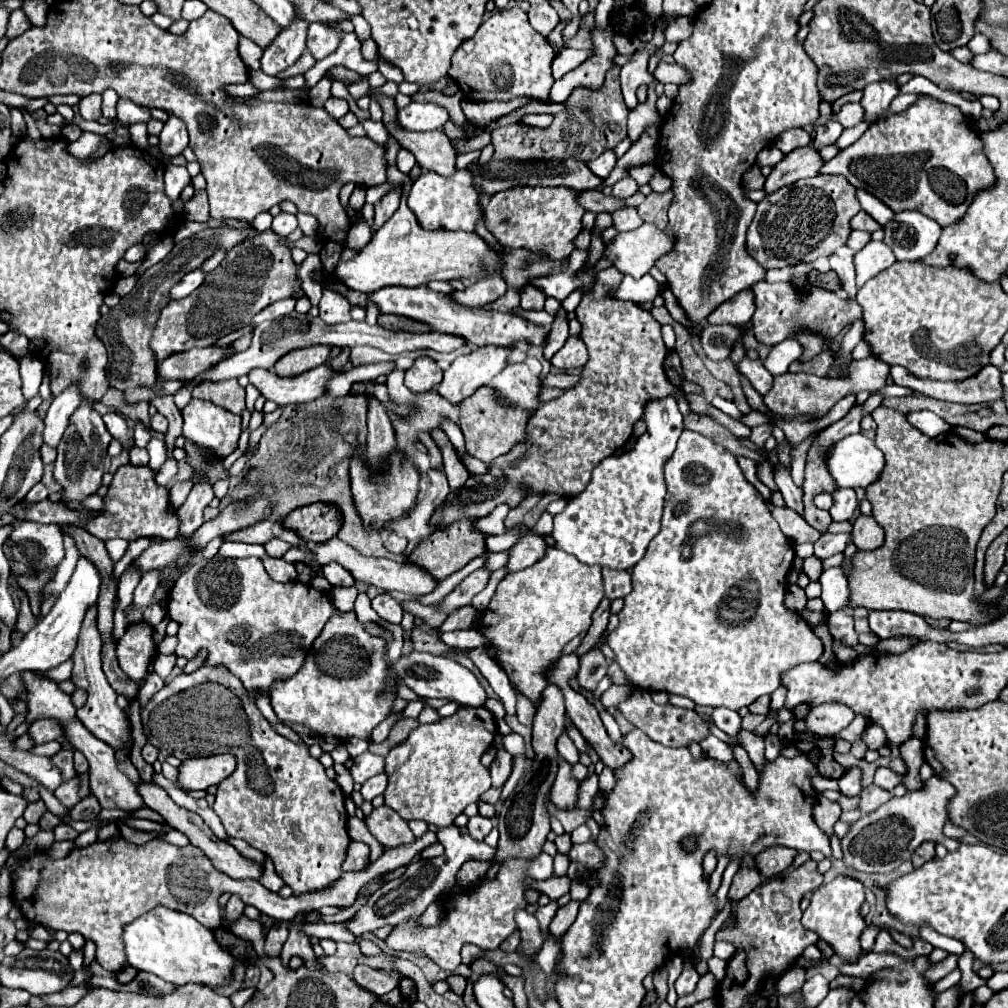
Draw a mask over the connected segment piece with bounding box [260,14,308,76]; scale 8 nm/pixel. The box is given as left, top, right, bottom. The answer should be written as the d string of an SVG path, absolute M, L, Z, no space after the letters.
M296 14L294 26L282 30L278 38L264 50L264 56L260 60L262 70L270 76L276 76L278 72L292 66L306 50L306 32L308 32L308 22Z

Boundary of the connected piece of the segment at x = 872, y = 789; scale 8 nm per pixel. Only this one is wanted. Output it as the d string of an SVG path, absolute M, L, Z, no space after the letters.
M872 784L872 786L868 786L868 788L864 788L862 790L862 794L860 794L860 810L862 810L862 814L870 814L870 812L874 812L878 806L882 806L884 802L888 802L892 798L892 792L888 792L888 790L884 790L884 788L880 788L880 786L876 786L876 784Z

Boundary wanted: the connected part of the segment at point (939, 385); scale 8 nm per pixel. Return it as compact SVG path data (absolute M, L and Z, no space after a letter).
M992 364L984 366L978 374L962 382L938 382L930 378L918 378L902 366L892 366L890 376L894 378L894 384L912 388L914 392L920 392L936 400L960 402L960 404L982 404L1002 400L1000 370Z

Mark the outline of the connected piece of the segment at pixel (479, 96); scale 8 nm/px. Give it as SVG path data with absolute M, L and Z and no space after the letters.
M518 6L500 10L492 14L474 34L458 46L454 52L448 76L458 84L464 98L468 100L512 100L512 98L532 98L532 100L546 100L550 86L554 84L552 78L552 60L554 52L548 40L538 34L524 10Z

